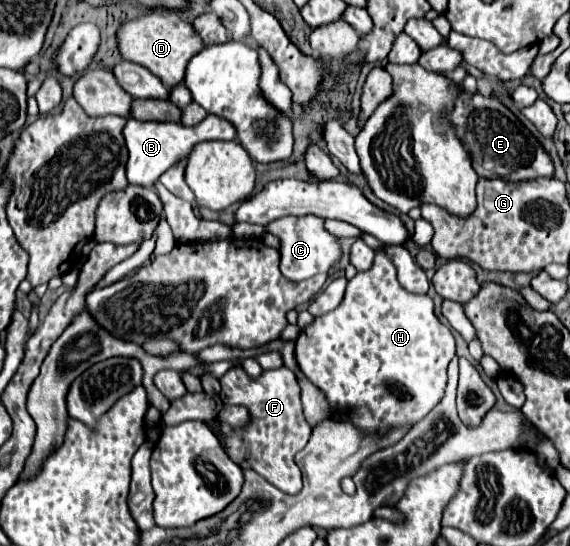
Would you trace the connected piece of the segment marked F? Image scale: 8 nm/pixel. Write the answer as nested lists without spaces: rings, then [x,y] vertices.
[[[234,367],[220,377],[222,401],[226,405],[244,405],[252,413],[252,423],[242,429],[232,429],[220,423],[226,433],[226,447],[230,459],[238,465],[254,463],[254,471],[266,477],[280,491],[298,495],[302,489],[302,473],[294,463],[294,455],[306,447],[312,427],[306,423],[300,405],[300,387],[290,369],[280,367],[272,371],[262,371],[258,379],[250,379],[242,367]]]

